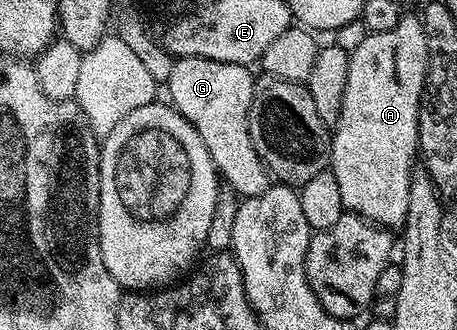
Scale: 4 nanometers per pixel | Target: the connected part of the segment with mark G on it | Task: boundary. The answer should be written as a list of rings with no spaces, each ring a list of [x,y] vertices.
[[[178,57],[171,63],[172,70],[166,77],[166,83],[170,87],[171,106],[196,128],[198,135],[202,135],[202,143],[206,143],[206,151],[210,151],[210,159],[216,164],[217,174],[222,178],[223,184],[241,198],[262,195],[262,191],[274,184],[274,178],[262,163],[258,151],[254,151],[254,143],[250,139],[248,116],[254,92],[253,70],[247,65],[218,63],[214,59],[197,57]]]

